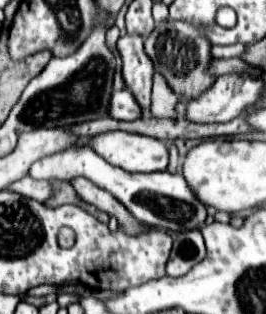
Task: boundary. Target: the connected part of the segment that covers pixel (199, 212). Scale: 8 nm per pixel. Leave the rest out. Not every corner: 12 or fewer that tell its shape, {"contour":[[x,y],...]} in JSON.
{"contour":[[91,148],[31,164],[35,180],[85,176],[137,220],[197,230],[207,206],[181,172],[129,174]]}

